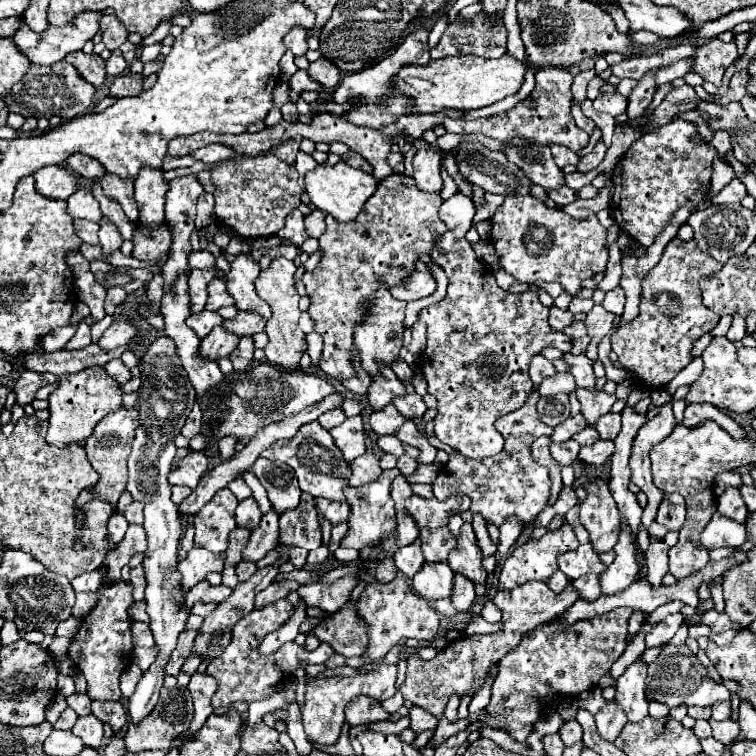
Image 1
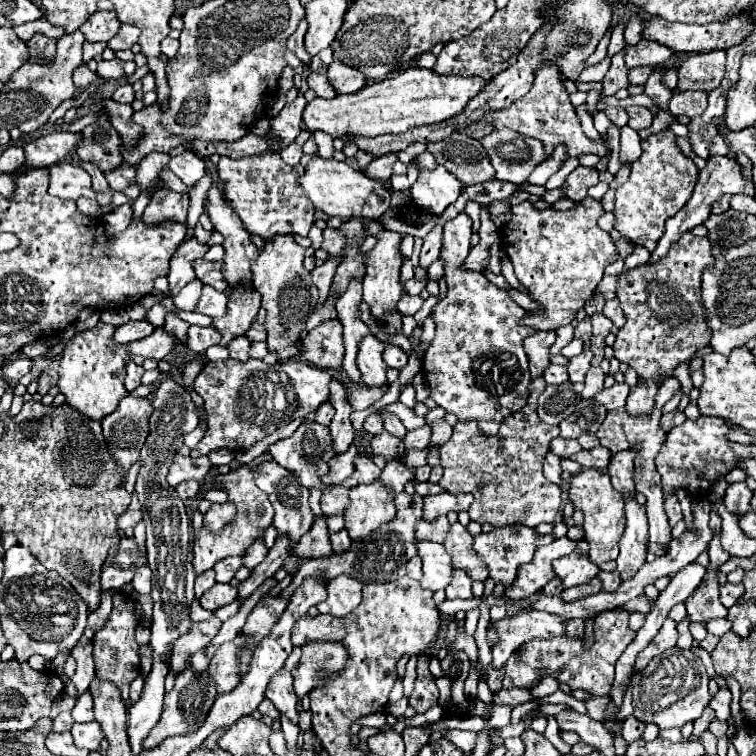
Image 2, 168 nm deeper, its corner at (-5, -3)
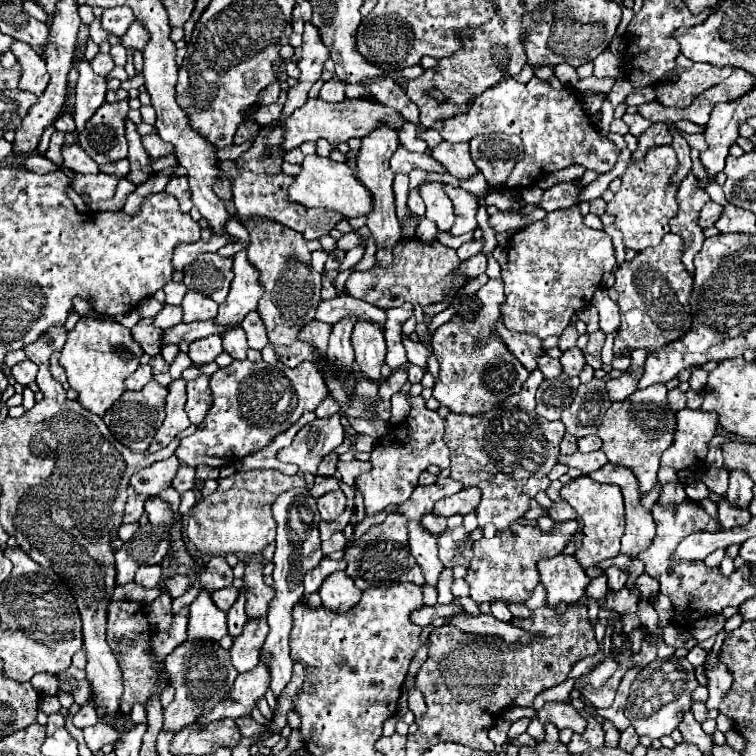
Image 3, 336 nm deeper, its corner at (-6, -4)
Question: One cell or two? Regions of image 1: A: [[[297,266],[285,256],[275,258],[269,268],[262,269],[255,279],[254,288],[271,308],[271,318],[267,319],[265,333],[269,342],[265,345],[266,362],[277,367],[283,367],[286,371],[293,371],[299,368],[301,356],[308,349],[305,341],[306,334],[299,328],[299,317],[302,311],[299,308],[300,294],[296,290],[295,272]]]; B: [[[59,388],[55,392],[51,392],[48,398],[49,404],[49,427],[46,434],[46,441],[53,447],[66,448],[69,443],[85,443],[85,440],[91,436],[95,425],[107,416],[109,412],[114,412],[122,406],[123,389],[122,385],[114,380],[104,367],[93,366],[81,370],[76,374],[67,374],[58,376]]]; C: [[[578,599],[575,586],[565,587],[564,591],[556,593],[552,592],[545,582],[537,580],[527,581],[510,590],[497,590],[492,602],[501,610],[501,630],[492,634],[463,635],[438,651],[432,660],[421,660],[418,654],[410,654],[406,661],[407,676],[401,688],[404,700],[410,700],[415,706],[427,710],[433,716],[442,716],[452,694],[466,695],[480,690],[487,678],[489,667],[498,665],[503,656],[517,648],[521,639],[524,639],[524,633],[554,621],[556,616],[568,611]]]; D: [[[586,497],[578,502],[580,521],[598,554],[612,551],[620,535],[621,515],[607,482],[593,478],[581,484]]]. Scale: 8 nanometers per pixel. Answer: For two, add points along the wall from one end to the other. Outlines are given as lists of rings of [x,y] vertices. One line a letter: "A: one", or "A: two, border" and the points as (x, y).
A: one
B: one
C: one
D: one

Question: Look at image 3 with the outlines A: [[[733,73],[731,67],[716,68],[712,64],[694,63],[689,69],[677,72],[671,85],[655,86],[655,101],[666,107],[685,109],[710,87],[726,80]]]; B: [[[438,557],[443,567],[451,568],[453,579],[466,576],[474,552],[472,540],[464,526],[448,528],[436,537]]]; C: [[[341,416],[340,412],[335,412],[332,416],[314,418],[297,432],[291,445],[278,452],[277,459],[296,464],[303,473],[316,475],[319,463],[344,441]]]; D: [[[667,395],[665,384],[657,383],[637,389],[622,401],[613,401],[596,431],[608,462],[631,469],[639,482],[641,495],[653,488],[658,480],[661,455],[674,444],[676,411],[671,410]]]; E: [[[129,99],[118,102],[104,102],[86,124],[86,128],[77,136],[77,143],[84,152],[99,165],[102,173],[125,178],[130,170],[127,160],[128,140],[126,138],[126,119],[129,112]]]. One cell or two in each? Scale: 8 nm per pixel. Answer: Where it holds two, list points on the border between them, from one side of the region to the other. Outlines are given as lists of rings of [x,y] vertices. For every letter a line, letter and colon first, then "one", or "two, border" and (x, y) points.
A: one
B: one
C: one
D: one
E: two, border (126, 158), (123, 157), (116, 161), (99, 165)

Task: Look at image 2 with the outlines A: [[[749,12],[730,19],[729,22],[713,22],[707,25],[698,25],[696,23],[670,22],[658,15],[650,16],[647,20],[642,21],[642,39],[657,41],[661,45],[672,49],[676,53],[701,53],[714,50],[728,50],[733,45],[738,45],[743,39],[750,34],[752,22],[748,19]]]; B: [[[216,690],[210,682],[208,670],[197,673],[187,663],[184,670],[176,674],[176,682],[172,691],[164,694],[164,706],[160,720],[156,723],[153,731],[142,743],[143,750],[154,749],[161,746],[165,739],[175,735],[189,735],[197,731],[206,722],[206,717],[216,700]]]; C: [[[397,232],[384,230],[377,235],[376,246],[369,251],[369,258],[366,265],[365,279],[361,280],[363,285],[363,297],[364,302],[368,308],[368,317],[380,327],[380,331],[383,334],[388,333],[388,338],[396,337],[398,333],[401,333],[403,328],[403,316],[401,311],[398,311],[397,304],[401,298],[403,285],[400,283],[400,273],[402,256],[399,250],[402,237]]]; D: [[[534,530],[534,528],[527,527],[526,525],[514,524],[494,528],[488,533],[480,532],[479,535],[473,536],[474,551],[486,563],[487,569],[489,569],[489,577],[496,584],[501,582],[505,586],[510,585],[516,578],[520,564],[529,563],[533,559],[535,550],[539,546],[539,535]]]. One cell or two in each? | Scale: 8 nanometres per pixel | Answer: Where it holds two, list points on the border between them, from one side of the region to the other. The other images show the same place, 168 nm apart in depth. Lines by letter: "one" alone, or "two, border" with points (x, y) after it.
A: one
B: one
C: one
D: one

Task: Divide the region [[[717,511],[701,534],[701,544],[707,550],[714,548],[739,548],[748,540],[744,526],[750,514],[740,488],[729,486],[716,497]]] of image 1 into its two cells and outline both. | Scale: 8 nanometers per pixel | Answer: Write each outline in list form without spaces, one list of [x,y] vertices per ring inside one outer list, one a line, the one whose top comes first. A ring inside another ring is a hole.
[[[729,486],[716,497],[716,505],[716,512],[735,522],[746,523],[748,514],[750,514],[740,494],[740,488]]]
[[[715,511],[701,534],[701,544],[707,550],[714,548],[739,548],[748,540],[744,523],[735,522]]]

